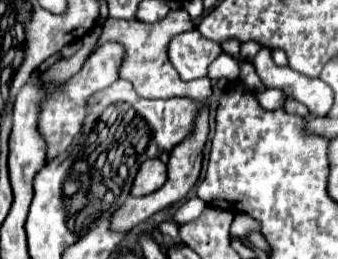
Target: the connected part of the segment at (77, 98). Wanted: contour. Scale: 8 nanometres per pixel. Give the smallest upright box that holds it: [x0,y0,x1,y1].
[40,43,124,159]

